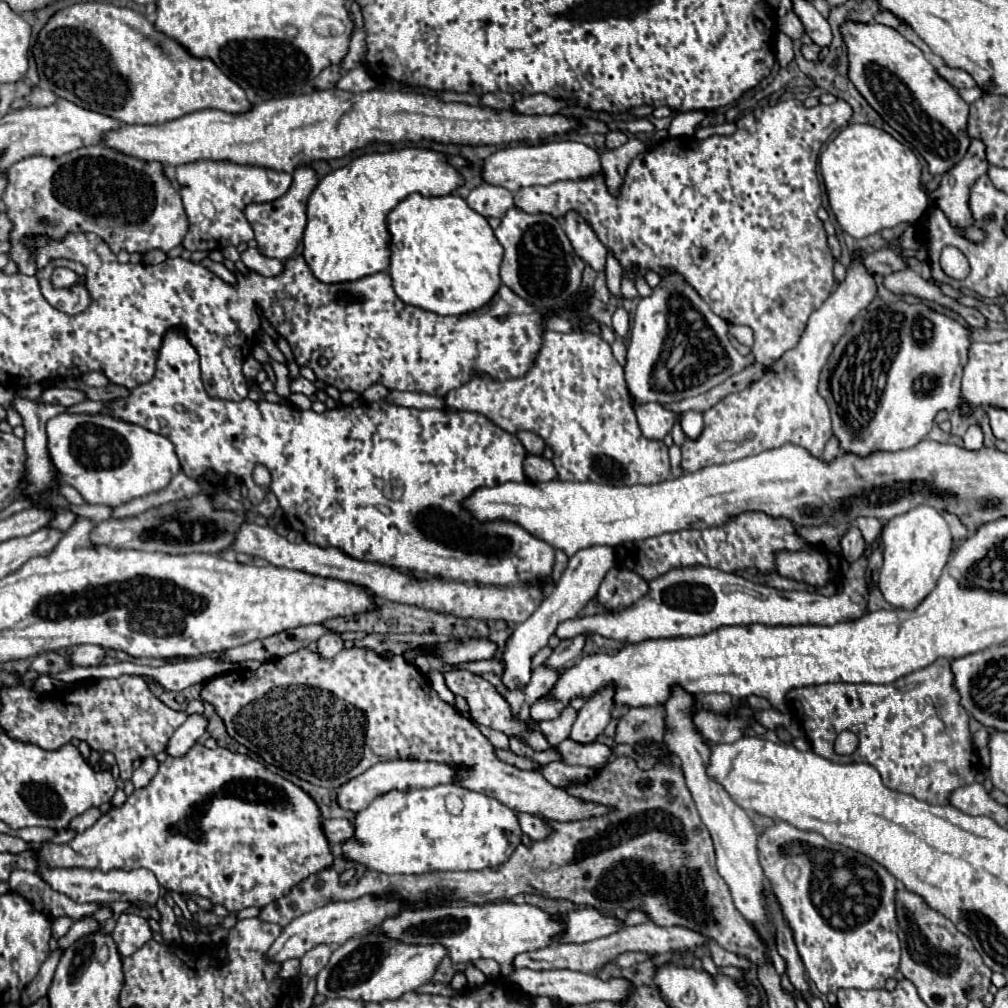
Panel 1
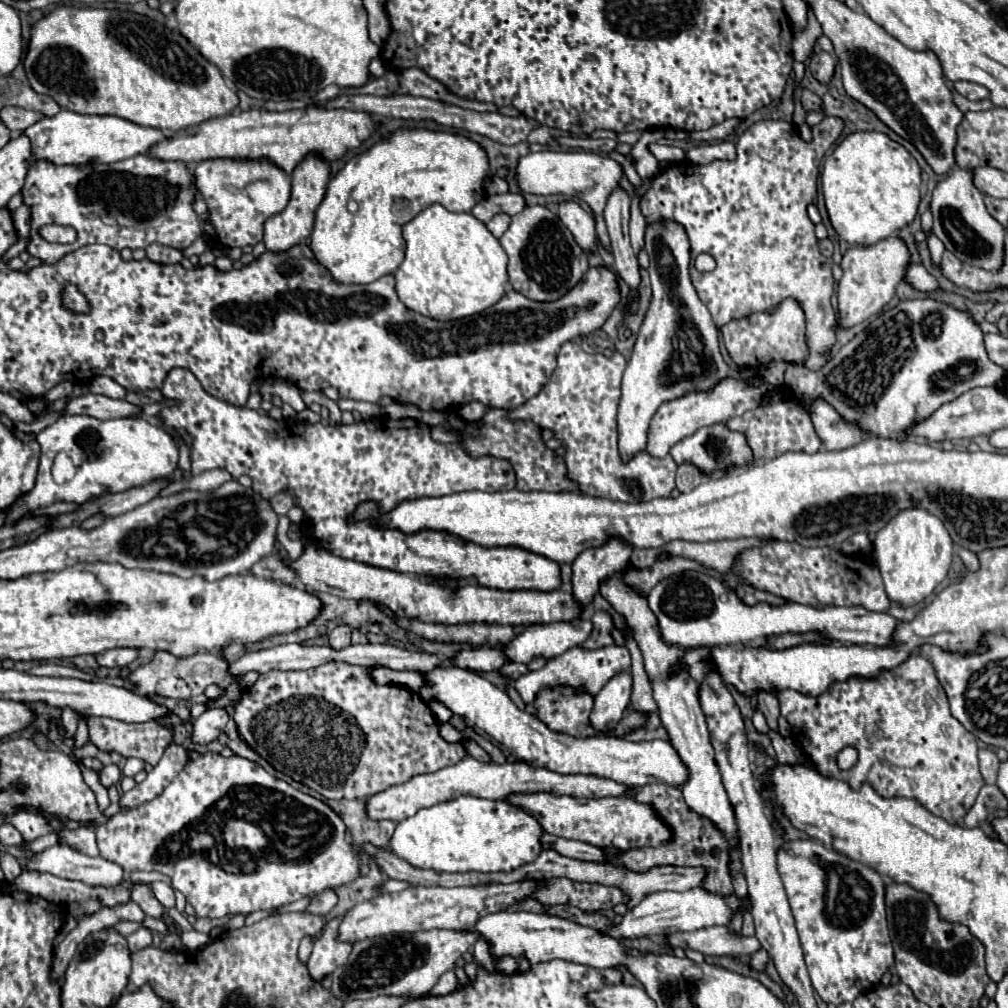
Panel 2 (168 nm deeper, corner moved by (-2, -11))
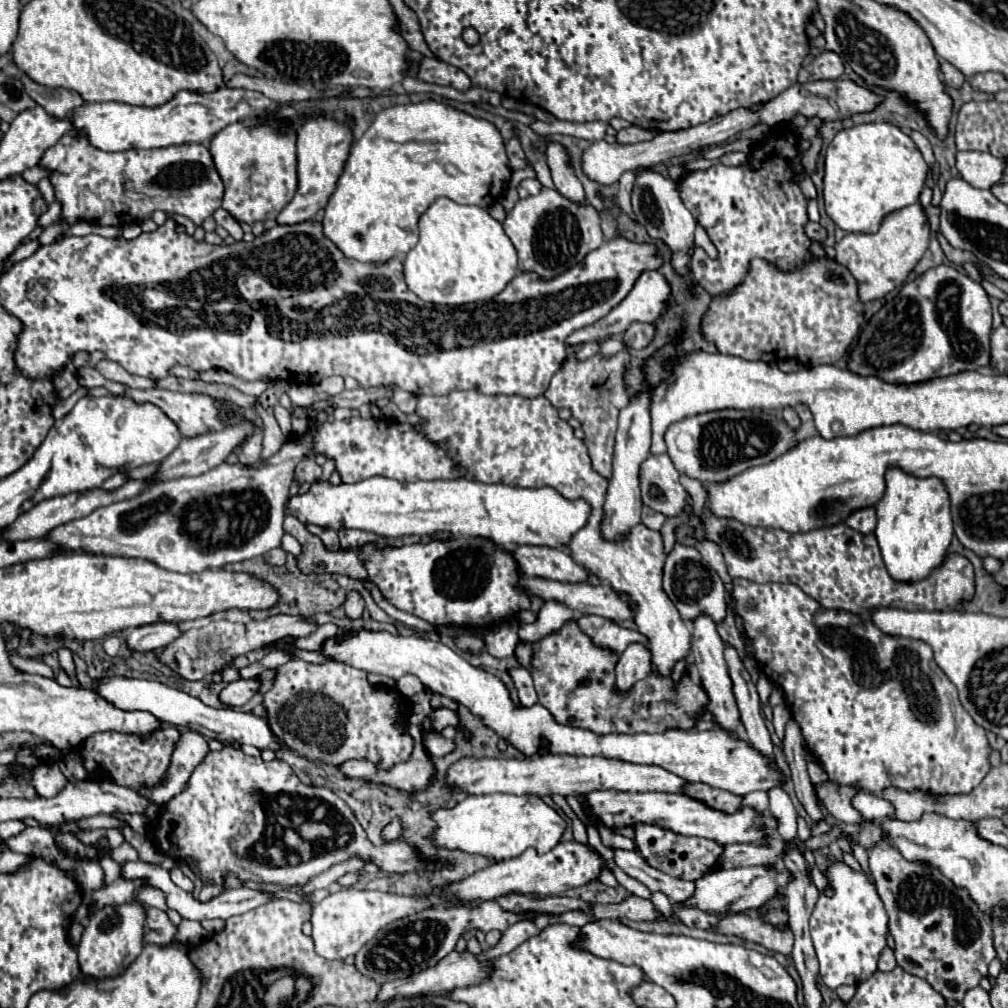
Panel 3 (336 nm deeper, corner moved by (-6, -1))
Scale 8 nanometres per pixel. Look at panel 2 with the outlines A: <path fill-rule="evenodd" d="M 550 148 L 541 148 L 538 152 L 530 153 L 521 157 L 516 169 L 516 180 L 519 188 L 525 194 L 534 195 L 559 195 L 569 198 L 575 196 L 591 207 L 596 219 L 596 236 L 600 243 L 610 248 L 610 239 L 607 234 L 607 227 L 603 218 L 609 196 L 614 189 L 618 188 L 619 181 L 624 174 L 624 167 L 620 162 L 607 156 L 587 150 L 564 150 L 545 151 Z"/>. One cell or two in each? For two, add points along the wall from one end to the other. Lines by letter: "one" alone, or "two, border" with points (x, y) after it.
A: one

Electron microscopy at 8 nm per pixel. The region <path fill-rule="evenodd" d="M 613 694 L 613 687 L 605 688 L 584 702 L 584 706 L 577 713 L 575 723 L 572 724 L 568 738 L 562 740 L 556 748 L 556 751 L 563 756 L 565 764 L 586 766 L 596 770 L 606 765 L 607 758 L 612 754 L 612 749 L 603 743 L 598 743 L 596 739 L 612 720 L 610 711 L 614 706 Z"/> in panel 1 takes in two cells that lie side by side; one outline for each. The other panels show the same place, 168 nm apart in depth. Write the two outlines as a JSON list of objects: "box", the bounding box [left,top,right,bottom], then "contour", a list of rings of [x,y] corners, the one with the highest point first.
[{"box":[569,687,613,744],"contour":[[[613,687],[605,688],[584,702],[572,724],[569,738],[578,744],[591,744],[612,720]]]},{"box":[556,737,612,770],"contour":[[[569,737],[557,745],[556,751],[561,753],[565,764],[586,766],[596,770],[606,765],[607,758],[612,754],[612,749],[598,743],[578,744]]]}]

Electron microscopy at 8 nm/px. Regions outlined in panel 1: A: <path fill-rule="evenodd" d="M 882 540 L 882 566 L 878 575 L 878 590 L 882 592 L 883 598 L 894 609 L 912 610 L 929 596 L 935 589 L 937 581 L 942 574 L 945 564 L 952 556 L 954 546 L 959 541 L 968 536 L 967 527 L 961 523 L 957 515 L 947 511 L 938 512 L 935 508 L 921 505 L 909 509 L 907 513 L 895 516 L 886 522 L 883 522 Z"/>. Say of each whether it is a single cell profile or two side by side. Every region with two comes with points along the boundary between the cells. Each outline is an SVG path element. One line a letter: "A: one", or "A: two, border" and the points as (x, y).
A: two, border (940, 512), (946, 521), (951, 538), (955, 544)

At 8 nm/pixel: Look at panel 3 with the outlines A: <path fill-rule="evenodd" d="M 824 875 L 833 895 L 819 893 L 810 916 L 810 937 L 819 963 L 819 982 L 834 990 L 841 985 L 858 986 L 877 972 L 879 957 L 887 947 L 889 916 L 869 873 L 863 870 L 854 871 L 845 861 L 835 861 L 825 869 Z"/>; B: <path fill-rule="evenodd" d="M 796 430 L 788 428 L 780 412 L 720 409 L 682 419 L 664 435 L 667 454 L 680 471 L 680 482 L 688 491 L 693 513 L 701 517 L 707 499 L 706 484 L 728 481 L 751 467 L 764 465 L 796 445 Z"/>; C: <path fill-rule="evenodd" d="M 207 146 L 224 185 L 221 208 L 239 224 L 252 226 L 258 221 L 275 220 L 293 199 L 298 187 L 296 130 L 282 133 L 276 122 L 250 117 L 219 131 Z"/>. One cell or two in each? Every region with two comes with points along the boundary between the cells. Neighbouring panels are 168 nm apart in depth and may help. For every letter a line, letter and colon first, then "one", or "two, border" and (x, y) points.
A: one
B: two, border (680, 474), (686, 474), (705, 484)
C: one

